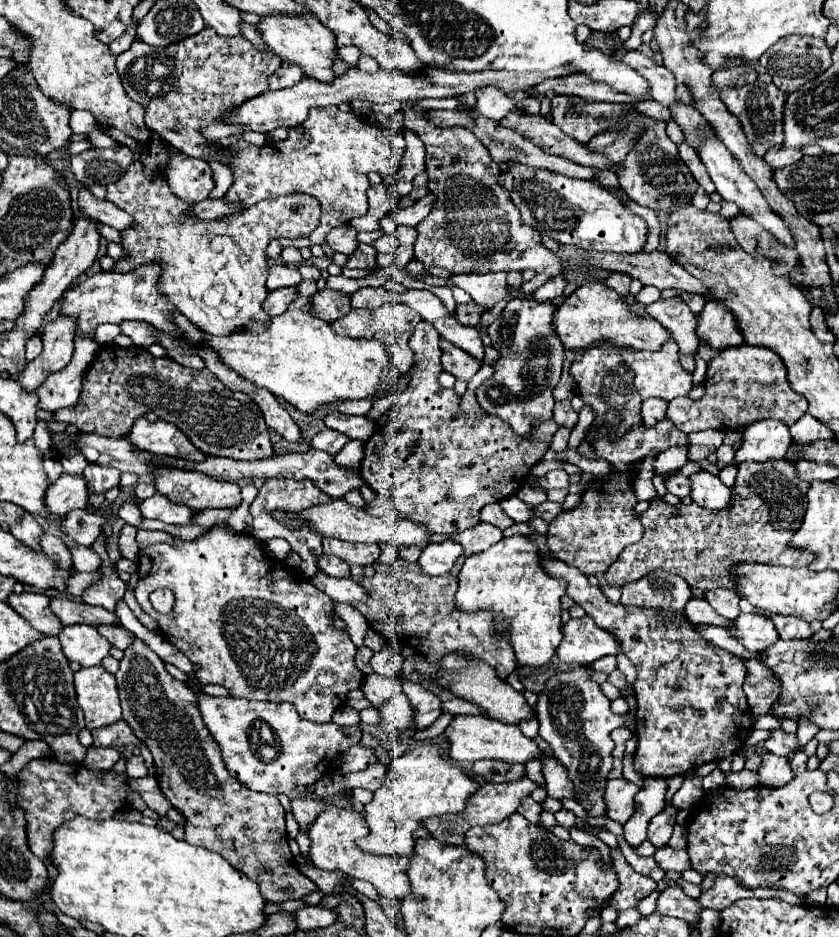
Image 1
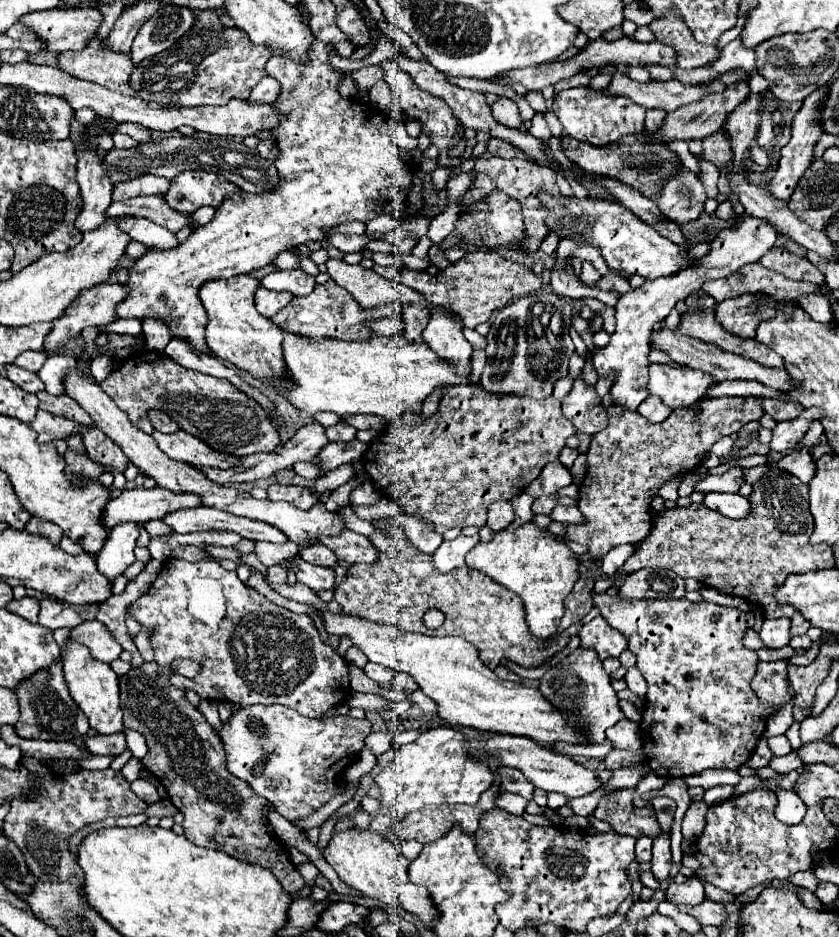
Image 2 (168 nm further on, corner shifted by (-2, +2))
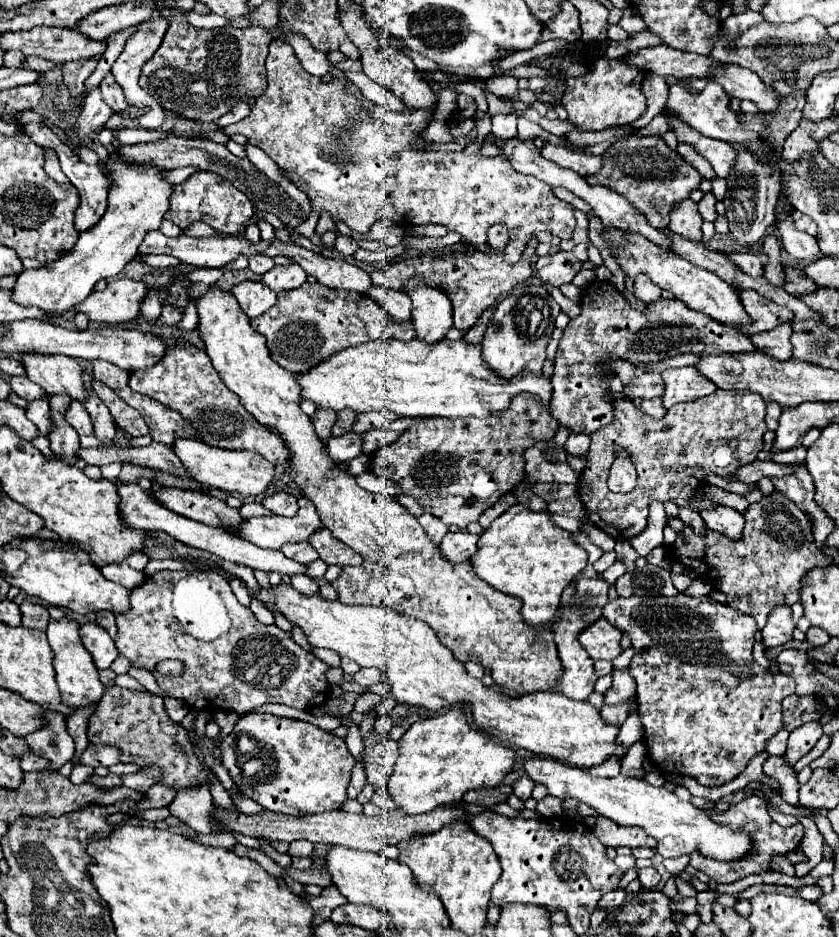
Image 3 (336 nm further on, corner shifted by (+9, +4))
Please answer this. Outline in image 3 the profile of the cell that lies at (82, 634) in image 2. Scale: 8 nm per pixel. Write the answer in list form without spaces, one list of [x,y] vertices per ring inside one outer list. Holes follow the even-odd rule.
[[[96,623],[82,625],[80,637],[82,637],[84,647],[94,657],[94,665],[98,669],[108,669],[114,663],[114,659],[118,657],[114,641],[104,633],[104,629],[100,629],[100,625],[96,625]]]

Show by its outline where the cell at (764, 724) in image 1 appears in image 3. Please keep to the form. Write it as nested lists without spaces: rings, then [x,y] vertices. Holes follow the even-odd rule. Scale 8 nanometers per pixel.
[[[818,721],[806,723],[800,729],[792,731],[790,739],[788,739],[788,751],[784,755],[786,763],[790,767],[794,767],[798,759],[802,759],[806,753],[810,753],[810,749],[818,743],[820,737],[822,737],[822,727]]]

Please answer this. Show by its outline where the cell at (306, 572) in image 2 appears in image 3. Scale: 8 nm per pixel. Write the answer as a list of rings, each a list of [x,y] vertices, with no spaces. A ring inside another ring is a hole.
[[[120,483],[118,485],[118,493],[122,497],[120,501],[120,515],[126,521],[126,525],[136,527],[136,529],[154,529],[154,531],[164,531],[168,533],[172,539],[208,551],[220,559],[232,561],[232,563],[242,563],[248,565],[252,569],[262,569],[262,571],[278,571],[282,575],[296,575],[296,573],[304,573],[306,567],[284,557],[280,551],[272,551],[272,549],[260,549],[258,545],[252,545],[240,537],[234,537],[222,529],[216,527],[208,527],[208,525],[200,525],[188,517],[180,517],[176,513],[172,513],[170,509],[166,509],[164,505],[160,505],[154,497],[152,491],[144,491],[142,487],[138,487],[138,483]]]

